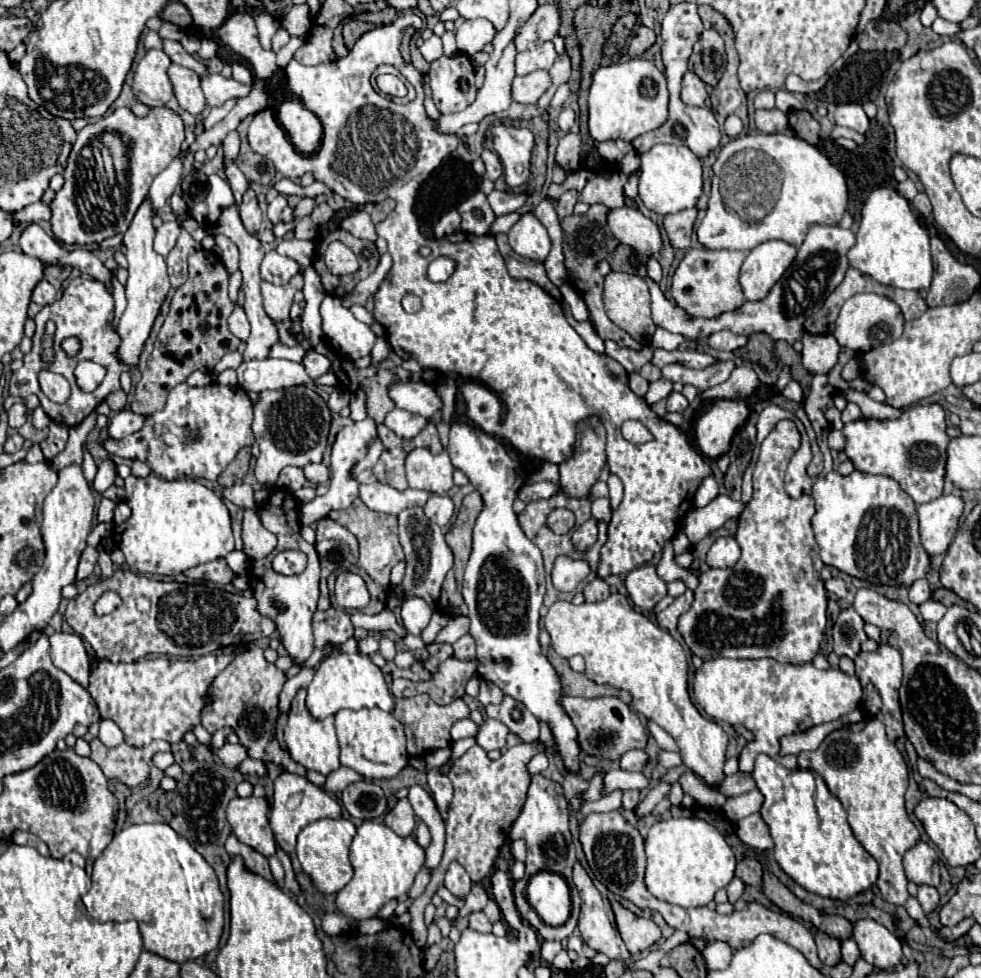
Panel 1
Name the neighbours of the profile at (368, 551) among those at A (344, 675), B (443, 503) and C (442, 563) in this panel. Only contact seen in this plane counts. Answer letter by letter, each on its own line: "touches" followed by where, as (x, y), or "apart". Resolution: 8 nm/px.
A: apart
B: apart
C: touches (398, 538)

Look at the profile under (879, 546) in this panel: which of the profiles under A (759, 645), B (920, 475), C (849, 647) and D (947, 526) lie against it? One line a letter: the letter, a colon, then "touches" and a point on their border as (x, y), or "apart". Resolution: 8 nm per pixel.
A: touches (813, 531)
B: touches (892, 479)
C: apart
D: touches (919, 533)

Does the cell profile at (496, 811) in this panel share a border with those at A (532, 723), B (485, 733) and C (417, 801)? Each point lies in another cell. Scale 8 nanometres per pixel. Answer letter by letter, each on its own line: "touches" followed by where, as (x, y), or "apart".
A: touches (528, 742)
B: touches (482, 747)
C: touches (444, 844)

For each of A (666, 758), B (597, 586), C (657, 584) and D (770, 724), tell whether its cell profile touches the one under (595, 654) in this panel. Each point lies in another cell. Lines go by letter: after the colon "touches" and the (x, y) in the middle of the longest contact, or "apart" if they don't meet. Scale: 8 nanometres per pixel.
A: touches (680, 757)
B: touches (600, 600)
C: touches (633, 604)
D: touches (704, 713)

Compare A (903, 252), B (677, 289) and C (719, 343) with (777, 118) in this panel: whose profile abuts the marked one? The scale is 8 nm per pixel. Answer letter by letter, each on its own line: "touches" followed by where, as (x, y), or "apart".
A: apart
B: apart
C: apart

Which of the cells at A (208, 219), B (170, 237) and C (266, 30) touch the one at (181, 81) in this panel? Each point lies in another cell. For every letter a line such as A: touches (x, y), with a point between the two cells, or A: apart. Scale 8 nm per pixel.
A: apart
B: apart
C: apart

